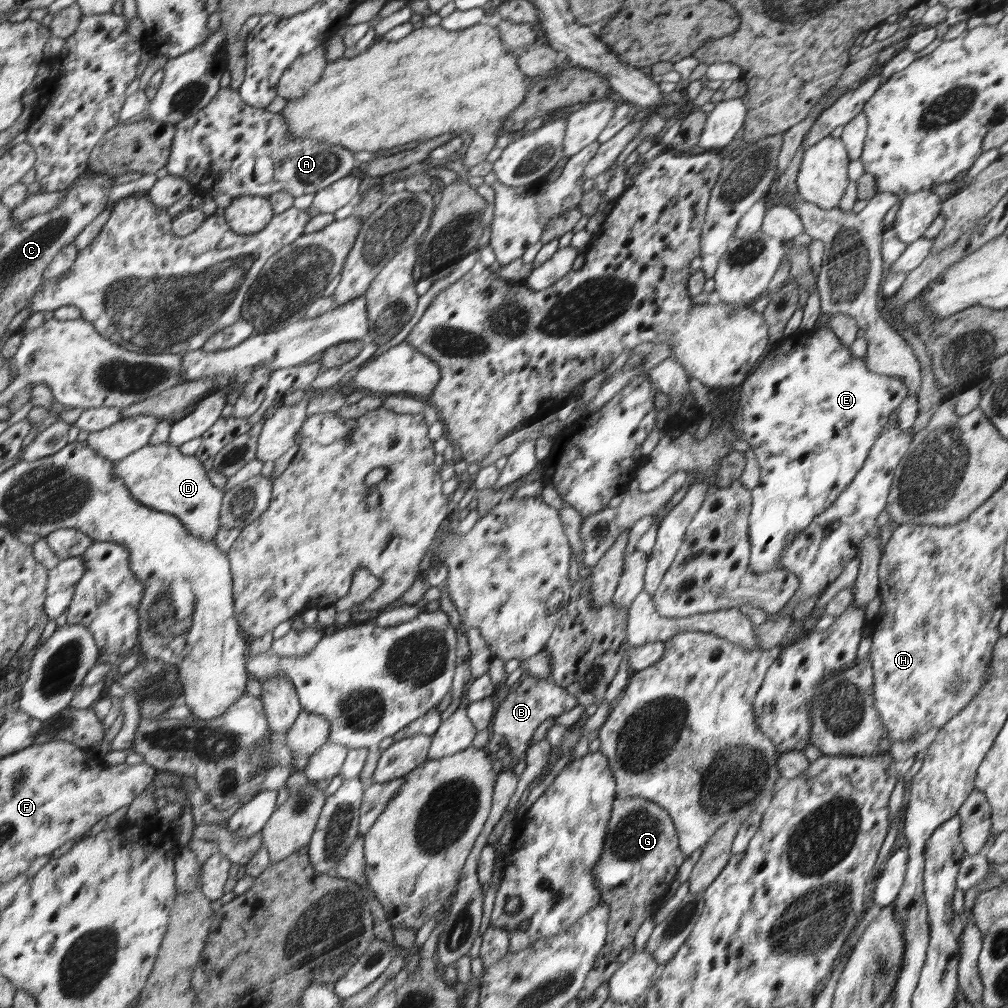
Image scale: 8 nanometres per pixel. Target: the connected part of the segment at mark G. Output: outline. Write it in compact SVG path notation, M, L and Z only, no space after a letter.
M618 797L613 802L613 817L610 818L610 834L604 837L604 848L592 874L596 875L594 886L602 895L602 901L611 908L608 924L606 924L606 938L602 951L594 960L592 970L586 975L582 990L578 992L576 1000L580 1003L592 996L600 986L604 985L631 957L634 955L634 934L640 924L648 917L652 917L660 910L667 899L667 893L678 874L680 864L684 862L684 852L681 851L677 828L669 811L654 803L649 798Z

